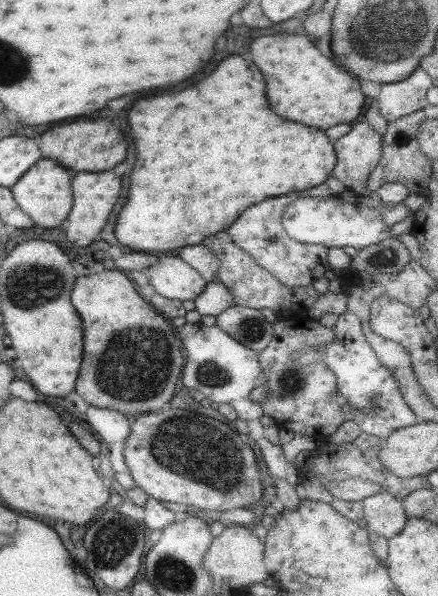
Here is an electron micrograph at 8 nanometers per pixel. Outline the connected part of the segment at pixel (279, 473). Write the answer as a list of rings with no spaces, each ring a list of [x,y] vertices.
[[[266,437],[258,438],[256,441],[260,452],[267,464],[267,470],[272,477],[287,480],[292,484],[298,484],[300,464],[288,462],[284,454],[284,446],[272,444]]]

